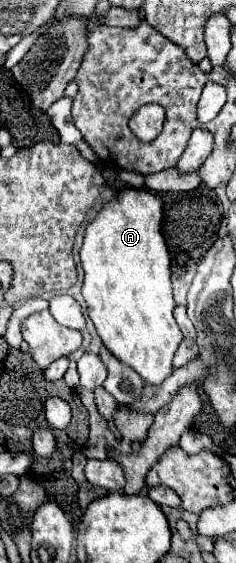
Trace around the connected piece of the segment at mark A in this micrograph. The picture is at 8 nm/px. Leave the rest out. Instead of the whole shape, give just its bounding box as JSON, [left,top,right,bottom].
[80,189,182,383]

